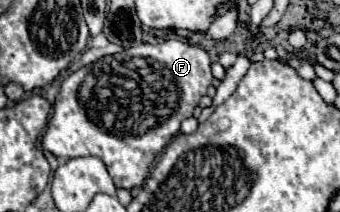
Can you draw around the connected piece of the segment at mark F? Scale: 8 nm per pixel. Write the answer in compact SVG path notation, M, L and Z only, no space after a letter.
M166 40L156 46L138 44L122 50L120 54L104 56L98 62L92 62L64 78L60 86L60 100L56 100L54 114L48 120L46 132L42 136L42 148L64 160L96 156L106 164L116 188L130 190L142 186L156 156L178 134L180 122L192 116L192 110L198 106L210 84L212 72L206 50L180 40Z

